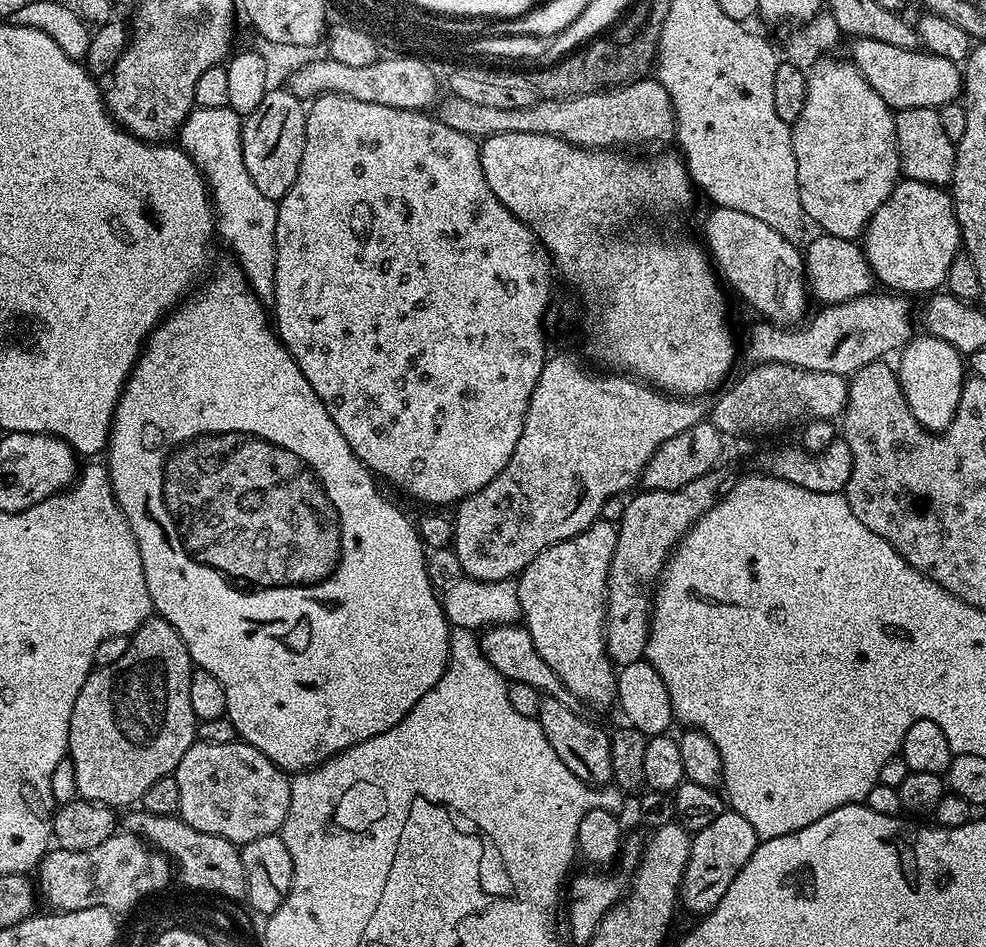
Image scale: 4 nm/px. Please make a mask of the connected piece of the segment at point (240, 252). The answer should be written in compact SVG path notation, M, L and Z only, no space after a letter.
M197 108L182 122L178 133L179 147L204 175L214 209L214 224L218 236L232 247L238 267L248 279L248 285L261 302L276 299L276 227L277 201L266 198L246 174L242 158L242 118L232 108Z

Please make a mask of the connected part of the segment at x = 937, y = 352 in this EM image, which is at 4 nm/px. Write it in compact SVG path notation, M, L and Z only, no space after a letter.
M920 334L904 345L898 359L900 388L914 418L918 418L920 425L928 432L946 431L962 398L966 379L965 357L958 350L954 350L950 342L942 342L942 338Z

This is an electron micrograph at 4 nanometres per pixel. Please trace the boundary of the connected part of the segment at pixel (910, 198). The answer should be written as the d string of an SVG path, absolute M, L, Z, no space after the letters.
M907 178L901 179L889 194L889 198L872 216L862 235L864 255L873 268L875 277L880 280L885 289L896 294L908 292L924 292L932 294L945 287L950 270L950 262L961 255L962 241L956 211L952 205L951 191L938 184L927 184Z

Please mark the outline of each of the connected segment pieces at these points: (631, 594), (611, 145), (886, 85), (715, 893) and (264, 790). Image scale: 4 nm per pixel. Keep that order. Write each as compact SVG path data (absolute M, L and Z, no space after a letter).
M715 471L707 472L702 478L694 478L694 482L686 482L686 486L682 486L678 490L652 488L637 491L635 493L637 496L625 506L624 513L621 514L620 520L618 519L616 549L614 558L610 562L610 574L608 575L608 615L604 641L613 665L623 666L645 659L648 650L648 632L652 629L654 589L663 573L665 564L668 563L669 556L680 543L680 539L720 499L722 487L720 488L720 480L716 475Z
M655 78L636 80L633 84L610 88L607 92L572 96L568 100L540 98L535 104L522 106L518 110L481 106L478 102L448 94L435 105L434 115L437 120L450 126L450 130L458 130L458 134L473 138L494 134L550 134L577 144L579 148L597 150L652 148L655 144L668 146L676 135L676 112L672 109L670 94Z
M866 39L851 41L850 59L856 69L874 86L874 91L892 110L935 108L955 104L962 96L962 68L955 60L934 56L925 50L902 49L889 43Z
M725 810L710 822L701 832L695 833L692 837L692 846L690 848L690 858L686 862L684 877L680 883L678 900L681 905L684 904L696 914L707 914L722 902L722 894L730 887L730 882L750 862L750 854L754 854L758 843L758 837L754 826L742 818L742 814L731 810Z
M243 742L194 743L182 754L174 775L178 782L180 819L202 834L226 838L237 846L279 833L286 814L292 810L289 773L266 758L266 754Z

